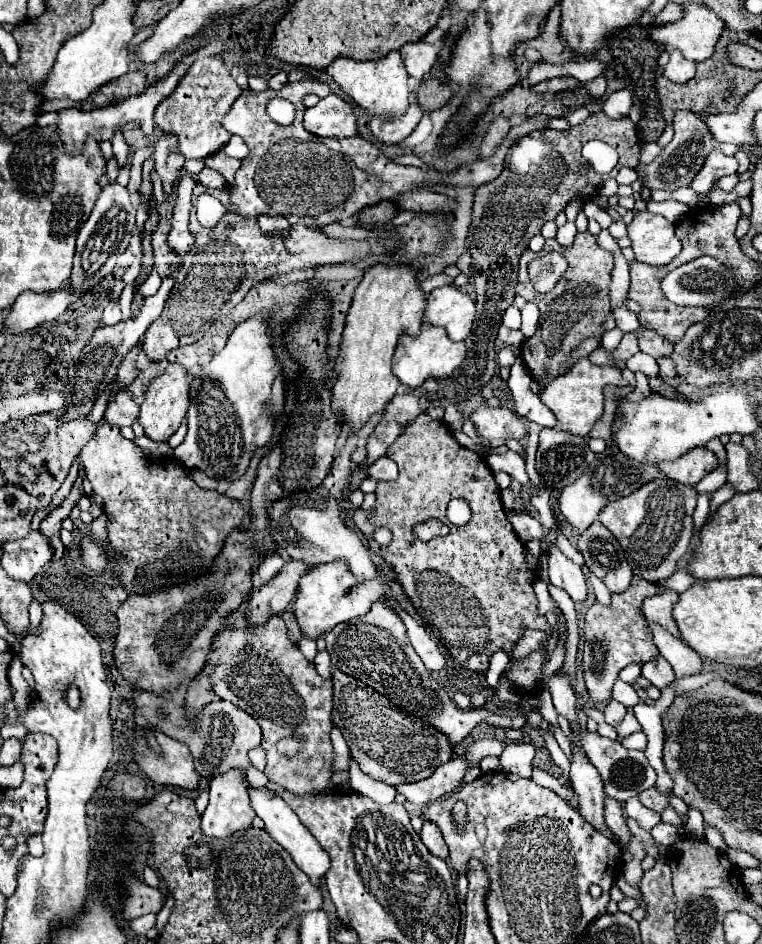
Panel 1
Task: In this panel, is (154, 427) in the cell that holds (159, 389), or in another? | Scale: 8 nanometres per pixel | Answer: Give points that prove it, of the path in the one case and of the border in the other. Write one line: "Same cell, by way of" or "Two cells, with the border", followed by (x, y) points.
Same cell, by way of (165, 415)

